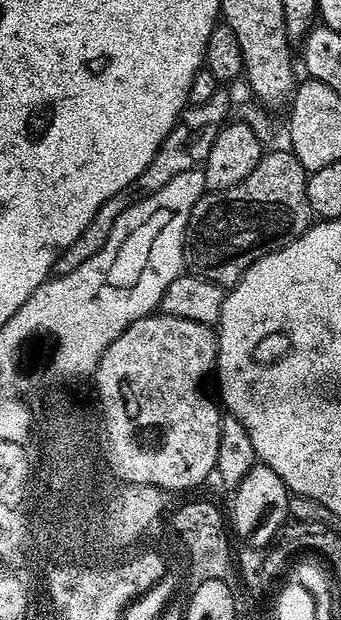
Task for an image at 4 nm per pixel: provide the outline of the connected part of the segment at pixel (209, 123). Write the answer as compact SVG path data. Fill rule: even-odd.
M217 90L214 98L210 98L210 102L185 107L180 114L179 121L154 154L150 166L146 166L146 170L138 174L134 191L119 192L114 198L106 198L106 202L98 206L98 214L94 214L90 226L86 226L86 230L82 230L82 234L78 234L78 238L74 238L74 242L70 242L68 249L56 259L55 275L74 274L74 270L78 270L82 262L90 262L90 258L94 258L94 254L98 254L98 250L106 246L106 238L110 238L110 230L114 230L114 222L118 222L120 215L131 204L136 203L138 197L152 196L158 190L162 190L162 186L166 186L170 178L178 178L178 174L199 169L210 154L210 146L214 146L214 138L218 138L218 134L223 130L225 124L229 123L229 120L228 96L224 90Z

